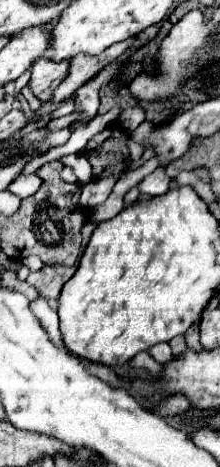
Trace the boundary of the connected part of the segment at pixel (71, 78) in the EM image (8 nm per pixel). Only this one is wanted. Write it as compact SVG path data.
M137 35L133 39L127 39L125 43L117 43L113 47L107 47L101 55L77 55L77 59L71 59L71 67L69 67L69 75L67 79L57 87L53 101L63 101L67 97L71 97L83 83L87 83L91 77L95 77L107 63L115 61L125 49L129 49L135 43Z

